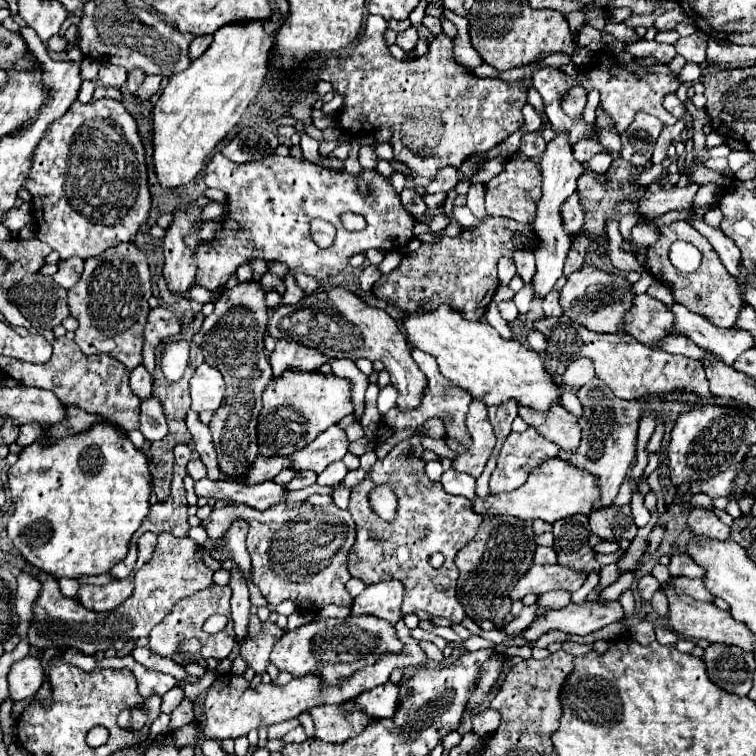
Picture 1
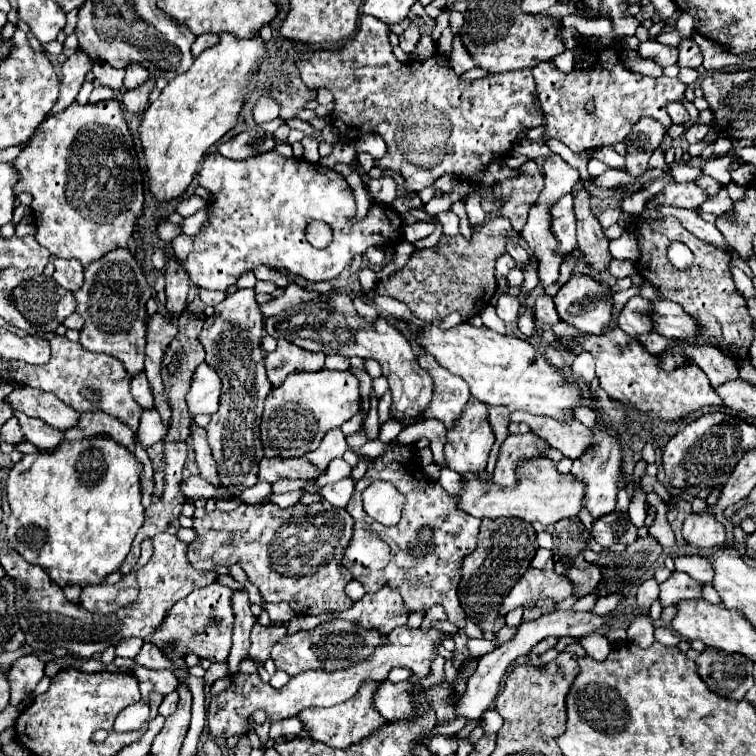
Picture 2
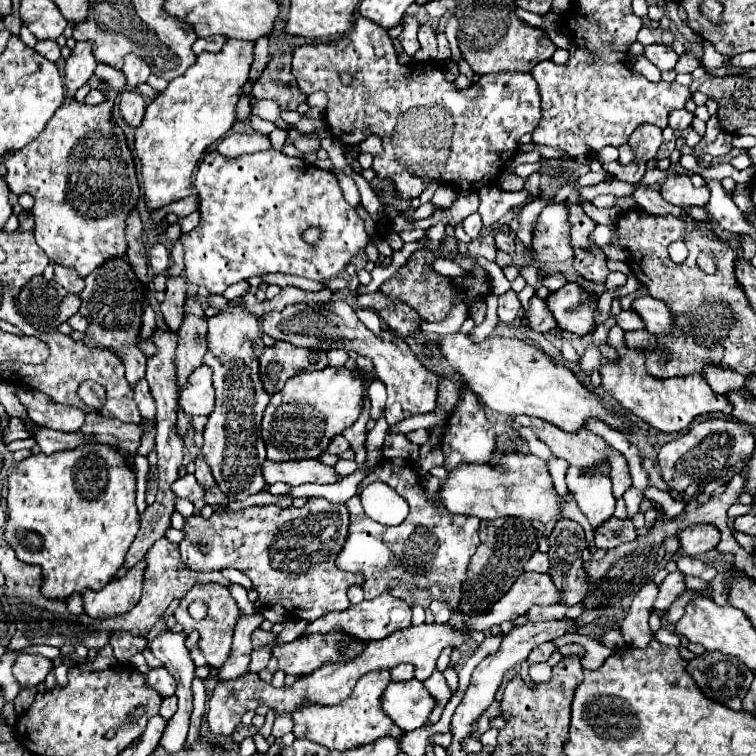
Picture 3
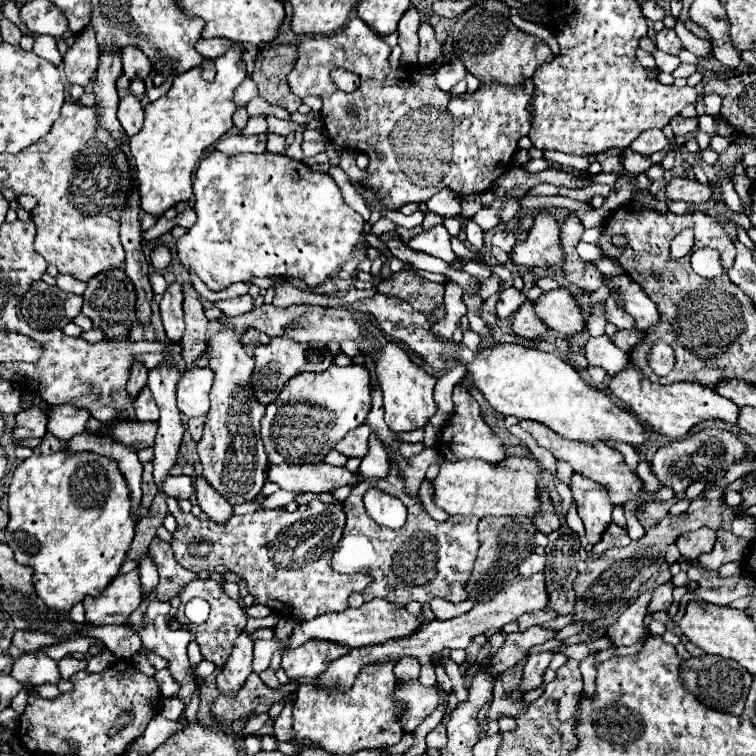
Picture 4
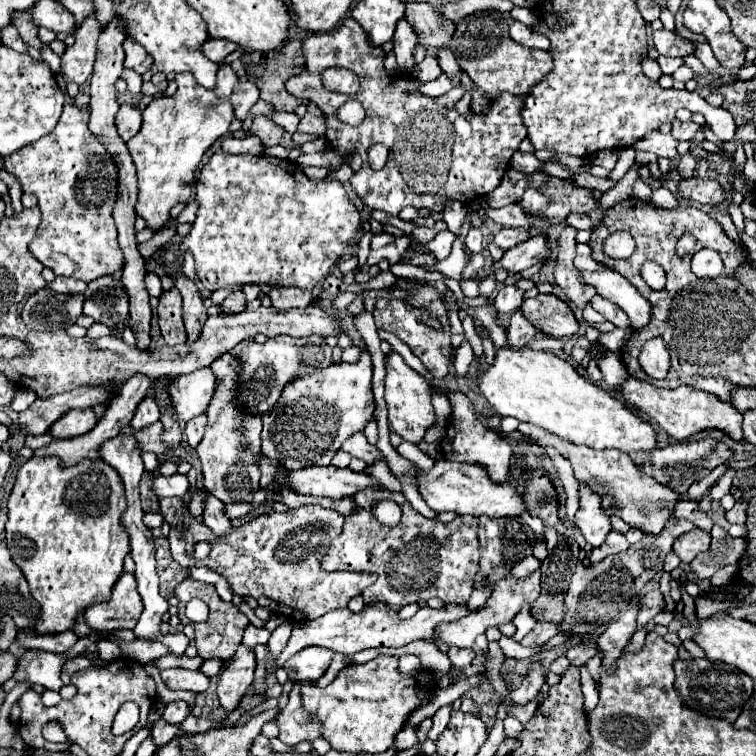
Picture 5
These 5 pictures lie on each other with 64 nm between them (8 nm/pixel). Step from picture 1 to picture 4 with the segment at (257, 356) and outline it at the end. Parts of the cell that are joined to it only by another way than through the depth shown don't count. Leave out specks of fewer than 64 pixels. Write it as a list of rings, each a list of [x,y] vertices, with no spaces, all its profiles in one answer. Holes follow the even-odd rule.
[[[232,330],[220,332],[210,342],[210,368],[214,370],[214,386],[210,394],[212,406],[206,414],[202,440],[198,442],[198,456],[204,468],[204,480],[232,506],[254,500],[266,482],[264,468],[268,466],[268,460],[260,440],[260,420],[266,408],[254,400],[250,386],[252,366],[252,356],[240,340],[234,340]]]

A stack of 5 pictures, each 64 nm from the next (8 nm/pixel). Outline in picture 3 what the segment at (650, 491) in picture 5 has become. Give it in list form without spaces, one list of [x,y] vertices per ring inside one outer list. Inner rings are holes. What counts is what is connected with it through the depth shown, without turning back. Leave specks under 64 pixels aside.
[[[520,416],[520,418],[514,418],[518,424],[522,426],[528,426],[534,430],[534,434],[550,448],[550,452],[556,456],[556,458],[564,458],[568,460],[570,466],[576,466],[584,472],[588,472],[590,468],[594,466],[610,466],[610,472],[608,472],[608,478],[612,480],[612,494],[614,498],[622,498],[622,494],[632,486],[632,478],[630,478],[630,472],[628,472],[628,464],[624,460],[624,456],[610,448],[600,436],[592,434],[590,430],[580,430],[580,434],[564,434],[562,430],[556,430],[556,426],[552,426],[550,422],[540,422],[540,418],[528,418],[528,416]]]

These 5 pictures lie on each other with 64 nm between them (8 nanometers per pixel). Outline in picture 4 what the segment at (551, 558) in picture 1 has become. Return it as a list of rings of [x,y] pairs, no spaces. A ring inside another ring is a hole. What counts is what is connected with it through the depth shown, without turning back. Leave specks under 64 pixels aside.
[[[532,554],[530,558],[526,558],[526,560],[518,566],[518,574],[520,574],[520,576],[530,576],[530,574],[542,572],[542,570],[544,570],[544,562],[546,562],[544,556]]]

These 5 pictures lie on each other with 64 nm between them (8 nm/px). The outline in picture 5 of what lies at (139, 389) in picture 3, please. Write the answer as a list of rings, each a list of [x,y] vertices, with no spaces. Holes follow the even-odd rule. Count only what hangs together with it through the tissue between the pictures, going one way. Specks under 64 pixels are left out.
[[[144,398],[144,402],[140,402],[140,406],[136,408],[136,414],[134,414],[130,426],[134,430],[142,430],[142,428],[158,422],[158,418],[160,418],[160,412],[158,412],[156,402],[150,398]]]

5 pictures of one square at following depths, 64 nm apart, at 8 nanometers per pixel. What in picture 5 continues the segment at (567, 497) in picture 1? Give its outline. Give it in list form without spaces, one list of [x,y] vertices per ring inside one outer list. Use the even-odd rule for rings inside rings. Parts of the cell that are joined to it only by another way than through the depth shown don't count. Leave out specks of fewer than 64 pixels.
[[[436,460],[432,470],[416,470],[414,472],[418,480],[418,492],[422,494],[424,502],[436,510],[436,512],[456,512],[456,514],[470,514],[470,516],[518,516],[524,512],[524,502],[520,494],[516,494],[514,482],[508,480],[500,486],[496,486],[488,474],[484,474],[482,466],[468,466],[464,462],[452,462],[452,460]]]

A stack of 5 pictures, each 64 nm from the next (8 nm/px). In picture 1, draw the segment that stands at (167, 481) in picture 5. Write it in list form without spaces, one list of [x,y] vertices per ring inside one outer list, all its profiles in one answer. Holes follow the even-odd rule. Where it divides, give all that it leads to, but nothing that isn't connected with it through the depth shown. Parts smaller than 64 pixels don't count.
[[[208,478],[194,482],[194,492],[200,498],[214,498],[214,500],[230,500],[238,504],[252,506],[256,510],[266,510],[272,504],[282,502],[282,498],[288,494],[284,486],[276,482],[260,482],[260,484],[240,484],[240,482],[228,482],[218,480],[212,482]]]

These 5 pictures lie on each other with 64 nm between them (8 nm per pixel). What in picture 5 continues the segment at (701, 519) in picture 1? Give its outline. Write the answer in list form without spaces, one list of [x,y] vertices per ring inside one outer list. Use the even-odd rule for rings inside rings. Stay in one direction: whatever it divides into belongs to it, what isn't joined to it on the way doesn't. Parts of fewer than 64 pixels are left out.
[[[698,528],[678,536],[672,544],[672,550],[680,558],[682,564],[690,564],[700,552],[704,552],[708,548],[710,548],[710,534],[698,530]]]

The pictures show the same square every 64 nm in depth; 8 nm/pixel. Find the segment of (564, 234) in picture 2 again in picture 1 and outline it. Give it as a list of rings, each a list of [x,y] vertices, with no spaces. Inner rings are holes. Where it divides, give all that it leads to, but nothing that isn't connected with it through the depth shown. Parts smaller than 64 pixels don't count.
[[[574,194],[572,198],[566,198],[566,202],[560,206],[560,216],[562,216],[564,232],[572,240],[574,234],[580,232],[580,226],[582,226],[582,206],[578,202],[578,194]]]

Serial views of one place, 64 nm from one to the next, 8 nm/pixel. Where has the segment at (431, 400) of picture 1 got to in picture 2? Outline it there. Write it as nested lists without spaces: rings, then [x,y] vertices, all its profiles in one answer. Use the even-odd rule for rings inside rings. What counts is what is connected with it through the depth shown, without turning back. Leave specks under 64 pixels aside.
[[[430,354],[418,356],[418,362],[424,370],[428,370],[428,374],[432,374],[432,380],[436,384],[434,396],[432,396],[432,406],[422,416],[436,418],[436,420],[444,422],[444,426],[448,428],[460,416],[464,402],[468,402],[468,398],[470,398],[470,390],[460,376],[454,376],[448,370],[444,370]]]

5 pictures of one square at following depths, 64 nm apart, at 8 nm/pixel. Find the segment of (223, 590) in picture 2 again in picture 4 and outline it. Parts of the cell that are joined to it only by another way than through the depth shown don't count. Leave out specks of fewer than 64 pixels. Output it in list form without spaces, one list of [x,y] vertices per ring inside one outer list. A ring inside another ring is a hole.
[[[192,580],[192,582],[188,582],[188,584],[182,588],[182,592],[180,592],[182,604],[180,604],[178,614],[176,614],[178,622],[182,623],[183,621],[187,621],[184,608],[186,602],[188,602],[190,598],[194,598],[194,596],[204,598],[204,600],[210,604],[212,610],[210,610],[208,622],[204,622],[202,626],[189,623],[188,629],[196,633],[196,640],[198,640],[198,644],[202,646],[202,656],[204,656],[204,660],[210,660],[210,662],[214,662],[214,664],[220,668],[220,666],[224,666],[224,662],[226,662],[228,656],[232,654],[232,648],[234,648],[234,644],[236,644],[236,638],[238,638],[240,632],[244,630],[248,616],[244,614],[244,610],[238,606],[236,600],[228,598],[228,596],[222,592],[222,588],[220,588],[218,582],[214,582],[214,580]]]

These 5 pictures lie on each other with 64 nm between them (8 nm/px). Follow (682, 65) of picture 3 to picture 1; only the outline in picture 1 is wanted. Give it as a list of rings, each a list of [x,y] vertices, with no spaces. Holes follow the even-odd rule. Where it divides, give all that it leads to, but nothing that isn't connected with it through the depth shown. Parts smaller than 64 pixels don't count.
[[[694,32],[692,36],[680,38],[674,48],[680,56],[686,58],[686,62],[694,62],[694,64],[702,64],[706,60],[706,36],[700,32]]]

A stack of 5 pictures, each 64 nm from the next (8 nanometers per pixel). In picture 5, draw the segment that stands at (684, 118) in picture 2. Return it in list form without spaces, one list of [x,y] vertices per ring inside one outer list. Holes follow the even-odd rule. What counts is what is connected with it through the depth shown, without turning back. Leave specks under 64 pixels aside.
[[[680,120],[672,122],[672,136],[676,140],[692,140],[698,130],[700,130],[700,126],[694,122],[680,122]]]

